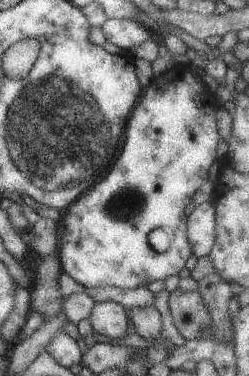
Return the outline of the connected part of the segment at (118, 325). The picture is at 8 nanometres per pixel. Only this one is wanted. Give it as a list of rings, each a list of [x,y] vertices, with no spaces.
[[[111,301],[96,302],[88,319],[95,333],[102,333],[111,338],[125,336],[129,327],[127,310]]]

